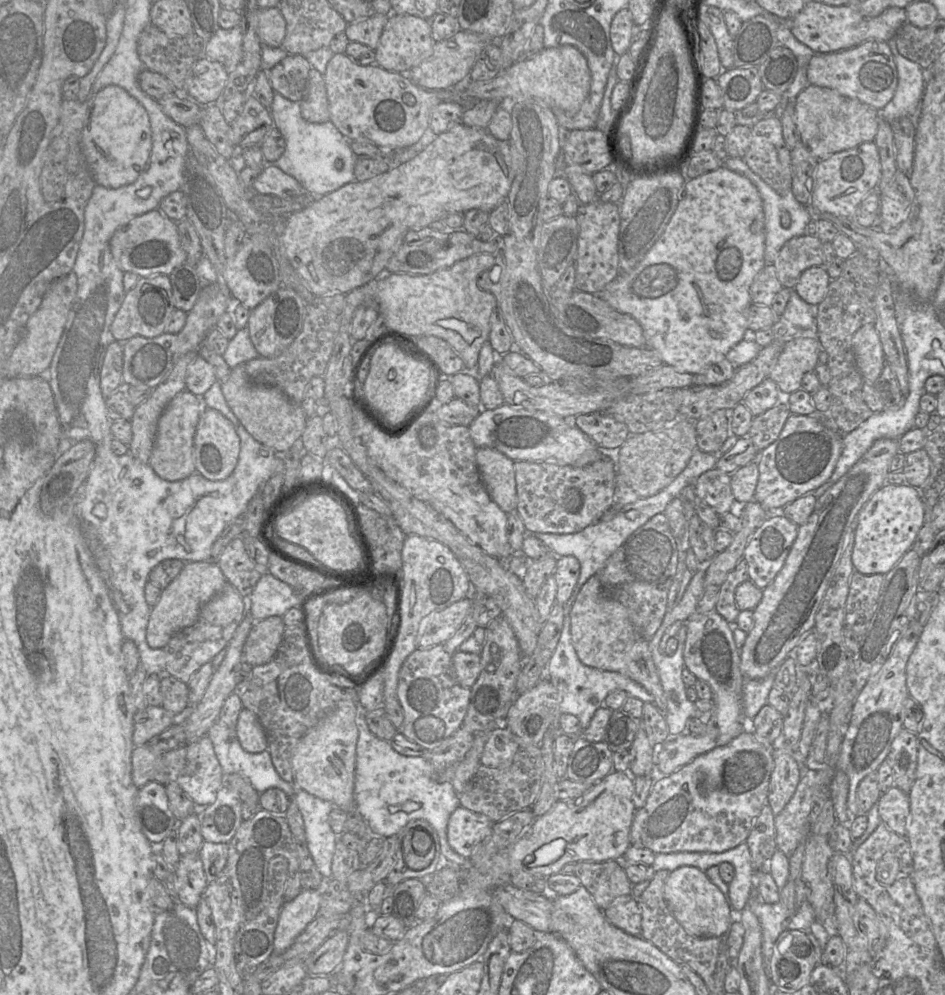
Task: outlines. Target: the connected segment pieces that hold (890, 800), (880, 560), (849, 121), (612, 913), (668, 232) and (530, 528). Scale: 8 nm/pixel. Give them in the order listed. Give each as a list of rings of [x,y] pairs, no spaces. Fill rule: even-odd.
[[[896,786],[882,793],[879,799],[879,816],[881,822],[890,830],[906,837],[909,814],[909,794]]]
[[[884,484],[866,502],[857,516],[852,552],[854,570],[866,574],[887,574],[912,549],[925,522],[926,504],[919,489],[909,485]]]
[[[808,85],[795,98],[794,109],[802,143],[819,160],[872,142],[878,131],[880,111],[830,88]]]
[[[625,898],[602,910],[609,922],[633,936],[641,936],[641,910],[636,898]]]
[[[721,166],[699,177],[686,180],[674,214],[662,235],[647,252],[645,257],[629,273],[619,272],[616,278],[596,295],[618,312],[630,315],[641,325],[646,339],[646,346],[656,350],[660,354],[664,364],[674,367],[679,372],[690,373],[692,375],[700,374],[711,364],[724,359],[731,348],[741,340],[754,340],[756,331],[748,329],[747,320],[749,308],[753,303],[750,286],[757,274],[766,265],[764,251],[764,210],[763,202],[756,186],[745,176]]]
[[[614,454],[583,466],[560,466],[547,462],[514,462],[517,511],[528,532],[571,534],[594,524],[615,502]]]

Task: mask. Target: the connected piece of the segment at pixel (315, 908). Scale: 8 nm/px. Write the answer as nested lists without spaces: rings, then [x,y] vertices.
[[[303,889],[293,900],[281,908],[274,934],[273,953],[284,953],[318,915],[321,890]]]

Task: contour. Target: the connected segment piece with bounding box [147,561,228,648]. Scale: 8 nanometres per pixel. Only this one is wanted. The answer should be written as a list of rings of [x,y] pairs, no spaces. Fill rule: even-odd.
[[[214,561],[187,562],[177,577],[162,590],[158,603],[152,607],[147,626],[147,642],[151,648],[165,647],[178,631],[193,625],[202,606],[228,583]]]

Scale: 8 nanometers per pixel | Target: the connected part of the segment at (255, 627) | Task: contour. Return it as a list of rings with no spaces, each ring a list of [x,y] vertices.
[[[280,616],[254,621],[243,648],[245,662],[252,666],[268,663],[274,657],[285,629]]]

